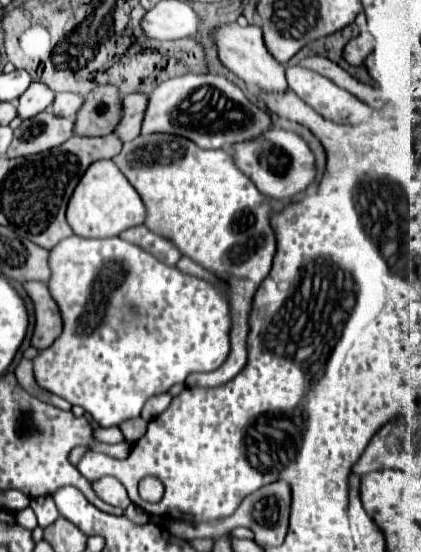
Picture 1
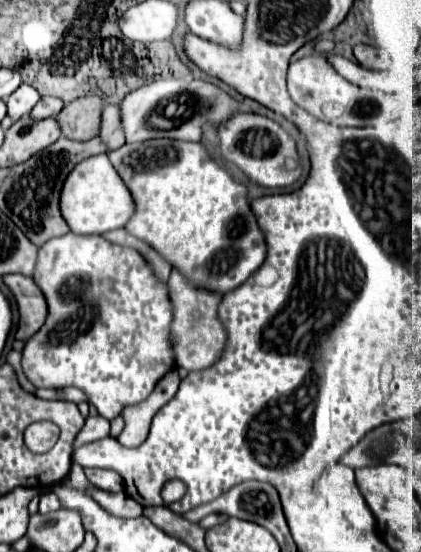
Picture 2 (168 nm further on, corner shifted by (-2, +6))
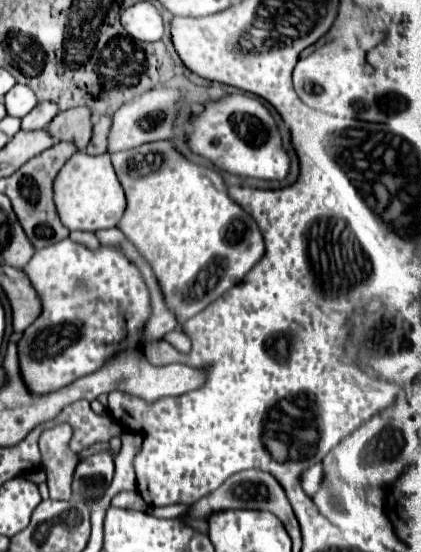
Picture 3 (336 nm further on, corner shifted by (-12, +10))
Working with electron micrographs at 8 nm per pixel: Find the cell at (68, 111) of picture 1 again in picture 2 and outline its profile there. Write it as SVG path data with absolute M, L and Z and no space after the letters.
M42 97L38 105L32 109L34 119L44 119L44 117L56 117L64 109L64 101L58 97Z

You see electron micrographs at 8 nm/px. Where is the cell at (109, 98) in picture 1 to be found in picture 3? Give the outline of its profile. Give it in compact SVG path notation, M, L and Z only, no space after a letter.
M74 107L58 113L48 125L48 133L54 137L54 141L70 141L78 147L78 151L84 151L92 137L90 109Z

